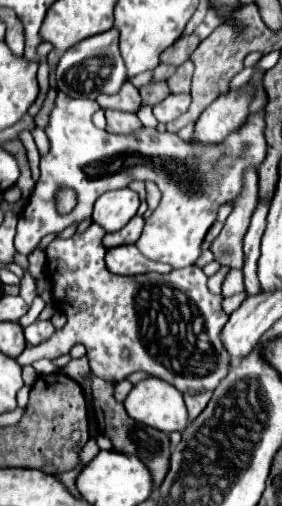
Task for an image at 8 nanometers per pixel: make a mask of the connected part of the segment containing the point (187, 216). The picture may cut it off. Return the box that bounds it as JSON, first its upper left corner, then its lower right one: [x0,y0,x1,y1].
[16,93,266,269]

